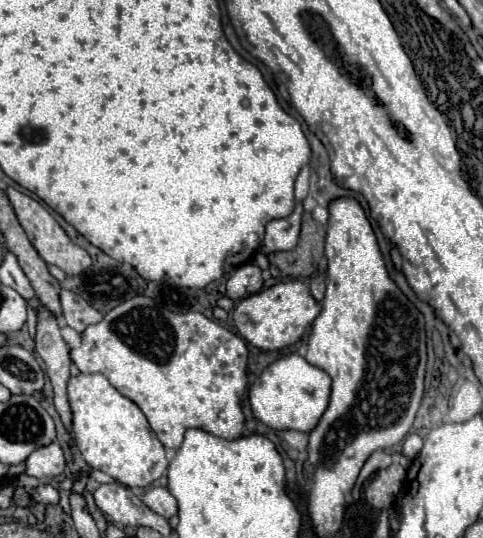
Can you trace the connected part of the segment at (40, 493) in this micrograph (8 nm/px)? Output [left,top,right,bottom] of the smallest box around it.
[31,484,59,504]

